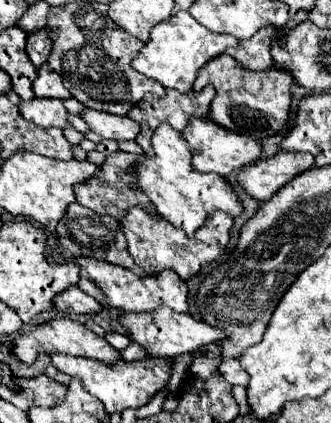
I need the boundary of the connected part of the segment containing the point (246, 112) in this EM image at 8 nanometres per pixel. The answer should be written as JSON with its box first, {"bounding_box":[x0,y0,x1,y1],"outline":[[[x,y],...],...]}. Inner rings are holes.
{"bounding_box":[204,53,292,141],"outline":[[[228,53],[214,57],[208,65],[204,65],[204,69],[208,71],[210,83],[216,89],[216,97],[212,99],[210,113],[208,113],[208,119],[212,119],[216,125],[252,137],[256,141],[276,135],[286,127],[290,115],[290,103],[292,103],[290,97],[292,77],[288,71],[272,67],[270,71],[266,69],[256,73],[238,65]]]}

